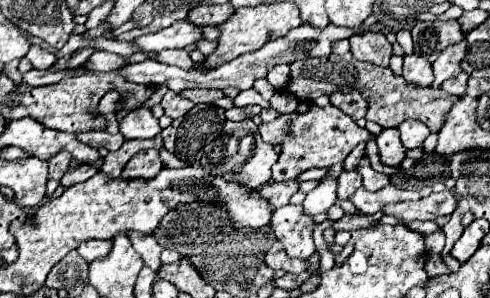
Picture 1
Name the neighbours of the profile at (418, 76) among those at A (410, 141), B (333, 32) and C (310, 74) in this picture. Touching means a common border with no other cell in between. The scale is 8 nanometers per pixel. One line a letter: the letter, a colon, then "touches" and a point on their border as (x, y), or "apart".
A: apart
B: apart
C: touches (413, 83)

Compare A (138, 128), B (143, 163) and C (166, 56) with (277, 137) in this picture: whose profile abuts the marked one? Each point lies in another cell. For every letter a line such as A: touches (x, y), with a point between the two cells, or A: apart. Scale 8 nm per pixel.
A: apart
B: apart
C: apart

